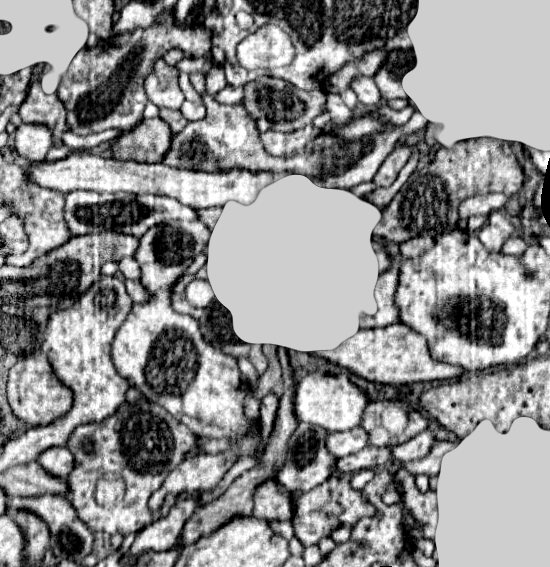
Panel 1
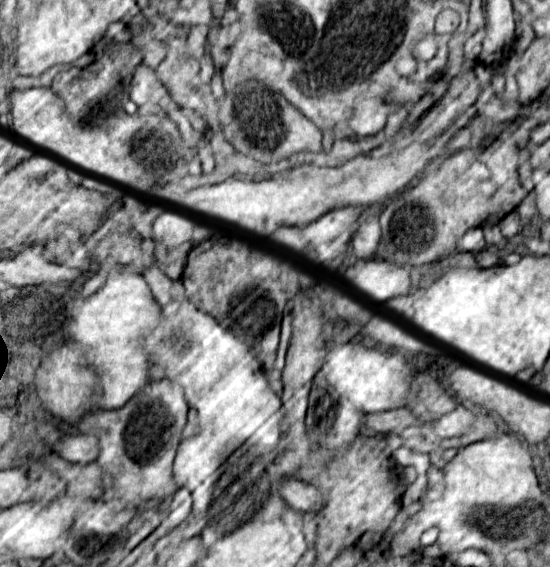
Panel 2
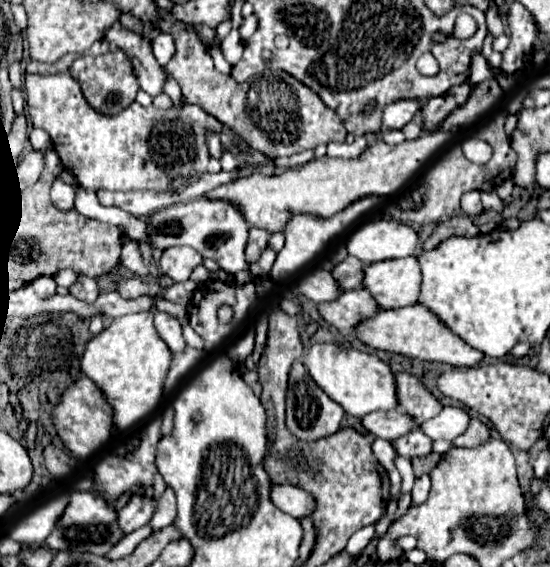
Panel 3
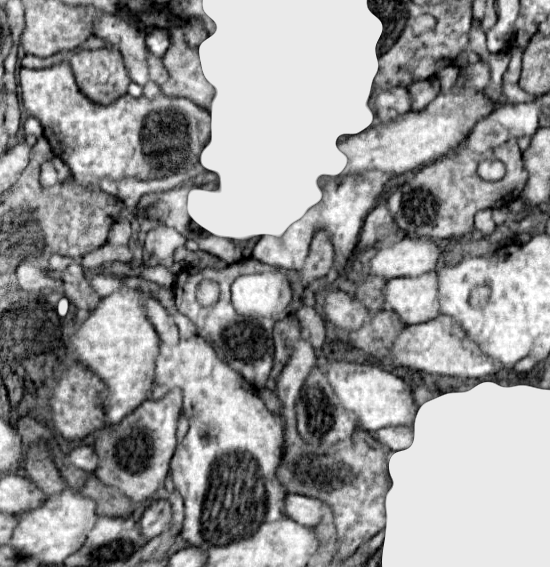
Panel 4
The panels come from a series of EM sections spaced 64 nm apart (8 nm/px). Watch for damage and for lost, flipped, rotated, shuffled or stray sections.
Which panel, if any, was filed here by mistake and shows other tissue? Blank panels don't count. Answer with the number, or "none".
none

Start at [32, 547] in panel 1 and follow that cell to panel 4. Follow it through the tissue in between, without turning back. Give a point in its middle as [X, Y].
[39, 467]

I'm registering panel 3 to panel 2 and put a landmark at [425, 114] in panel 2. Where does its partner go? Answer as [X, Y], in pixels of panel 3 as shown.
[448, 115]

